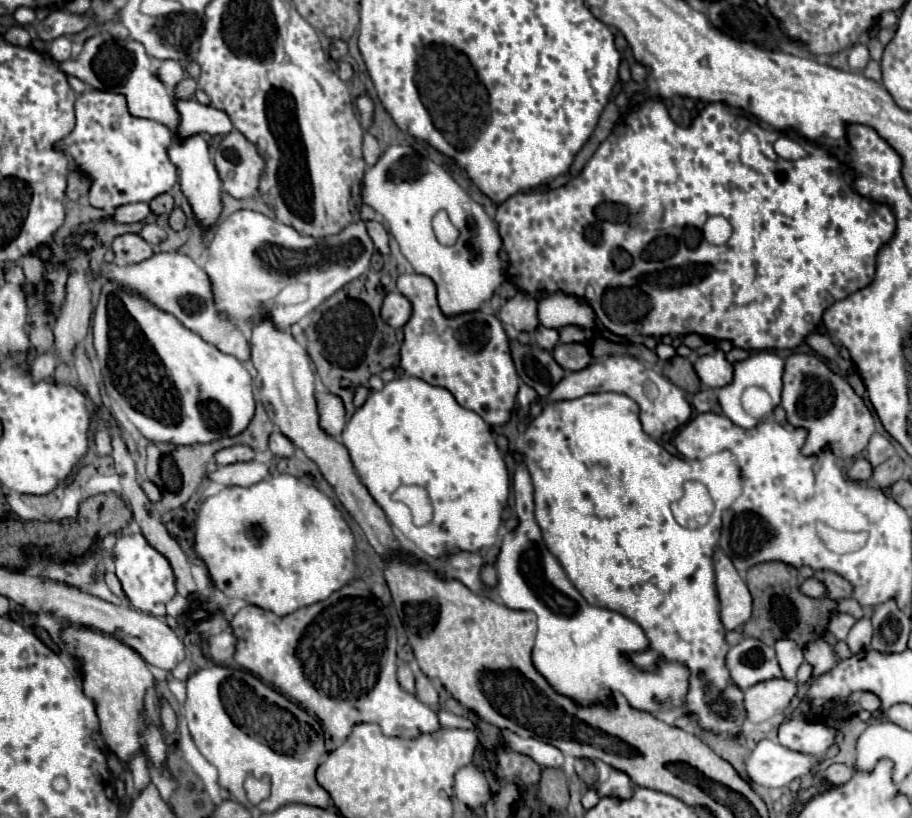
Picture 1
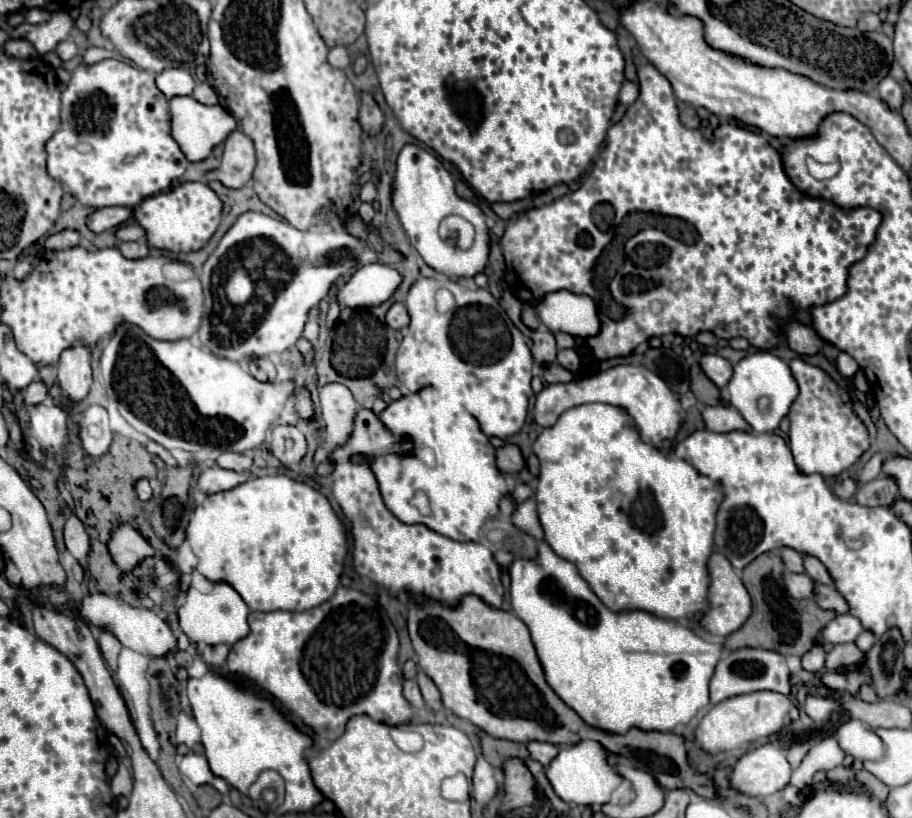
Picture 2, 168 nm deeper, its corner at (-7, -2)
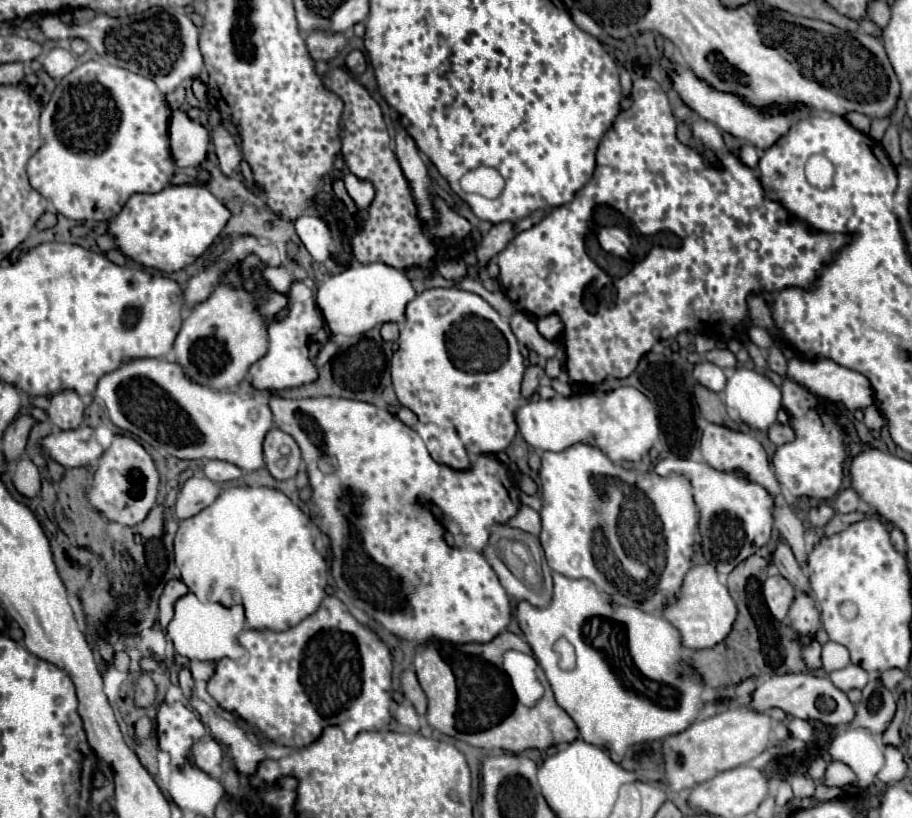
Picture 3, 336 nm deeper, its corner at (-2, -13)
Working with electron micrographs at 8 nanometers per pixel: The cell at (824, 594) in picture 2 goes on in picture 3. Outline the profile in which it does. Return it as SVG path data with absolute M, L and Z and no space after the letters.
M778 543L776 549L774 549L774 553L772 553L772 561L774 561L778 573L780 573L782 577L786 577L796 589L806 591L806 593L812 593L812 591L810 591L808 577L804 575L804 569L798 565L798 561L796 561L796 557L794 557L790 545Z

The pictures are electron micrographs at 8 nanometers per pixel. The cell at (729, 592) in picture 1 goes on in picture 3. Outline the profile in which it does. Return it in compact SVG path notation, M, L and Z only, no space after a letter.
M694 565L684 575L678 597L662 609L662 617L668 619L680 631L682 645L686 649L696 651L696 649L714 647L726 639L726 635L730 633L732 623L736 619L736 605L728 593L726 585L722 585L718 581L716 569L712 569L712 565Z

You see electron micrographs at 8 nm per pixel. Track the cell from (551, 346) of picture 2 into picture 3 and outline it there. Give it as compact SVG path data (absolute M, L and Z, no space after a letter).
M532 365L526 369L524 373L524 379L522 379L522 397L532 397L538 383L540 383L540 377L544 377L544 369L538 367L538 365Z

